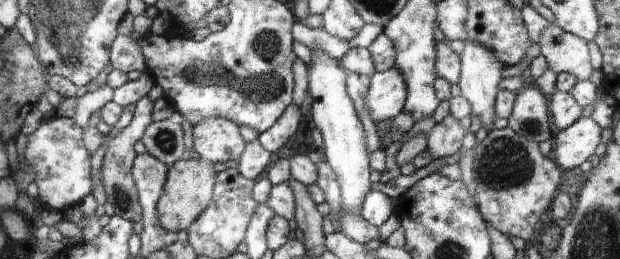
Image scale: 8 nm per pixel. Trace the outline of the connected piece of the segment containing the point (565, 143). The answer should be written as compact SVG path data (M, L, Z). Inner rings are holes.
M581 116L573 125L556 135L553 139L552 156L565 171L579 167L593 155L593 151L601 143L599 126L592 117Z

